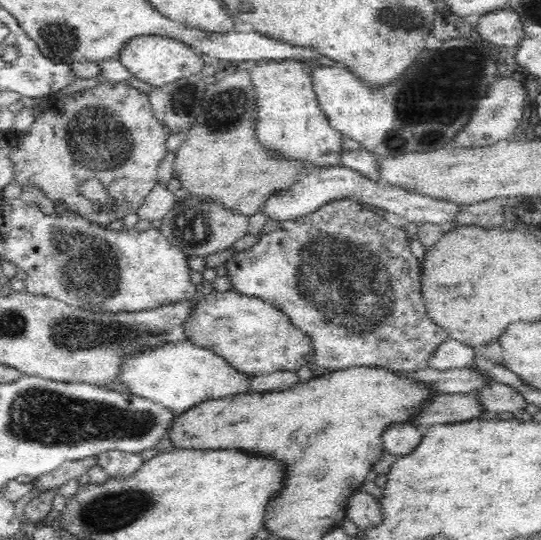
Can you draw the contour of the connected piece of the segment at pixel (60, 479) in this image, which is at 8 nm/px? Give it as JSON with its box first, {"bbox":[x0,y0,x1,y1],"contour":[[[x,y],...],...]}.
{"bbox":[36,456,100,491],"contour":[[[98,456],[86,457],[82,460],[66,461],[66,463],[58,467],[58,469],[36,478],[36,480],[38,480],[38,489],[48,491],[52,488],[66,485],[66,483],[70,483],[70,481],[76,481],[79,477],[82,477],[82,474],[86,475],[92,467],[98,466],[98,463],[100,463]]]}

